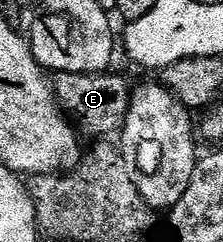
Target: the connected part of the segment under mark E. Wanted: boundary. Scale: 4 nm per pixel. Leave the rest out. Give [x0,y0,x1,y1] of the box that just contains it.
[52,71,132,139]

